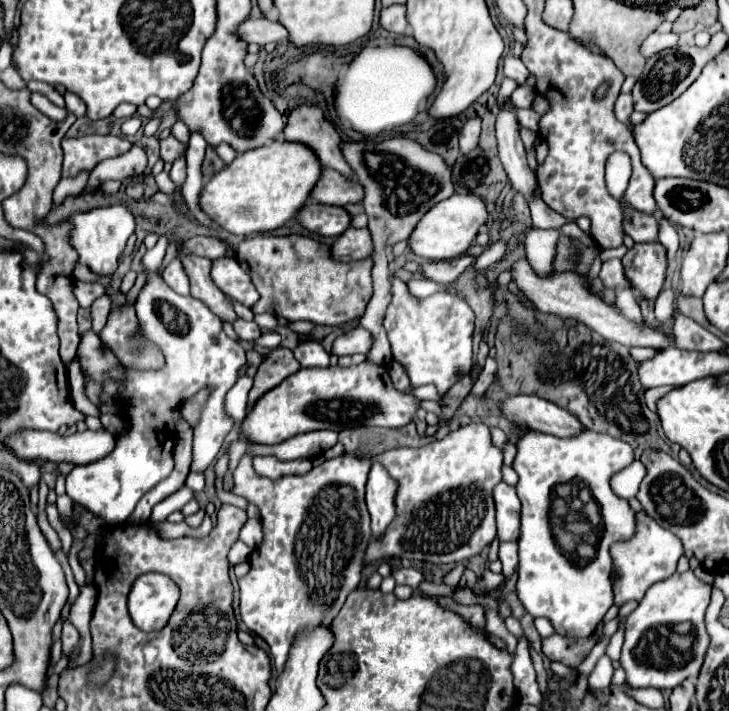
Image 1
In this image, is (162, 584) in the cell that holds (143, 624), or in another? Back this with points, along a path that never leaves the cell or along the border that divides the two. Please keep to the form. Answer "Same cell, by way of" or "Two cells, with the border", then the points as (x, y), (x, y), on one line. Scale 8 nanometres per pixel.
Same cell, by way of (152, 605)

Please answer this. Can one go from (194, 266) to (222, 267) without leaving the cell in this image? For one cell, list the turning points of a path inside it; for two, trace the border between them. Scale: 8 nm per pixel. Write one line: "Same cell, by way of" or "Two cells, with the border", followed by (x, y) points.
Two cells, with the border (213, 261), (211, 270), (212, 279), (215, 281), (215, 284), (232, 301), (234, 301)

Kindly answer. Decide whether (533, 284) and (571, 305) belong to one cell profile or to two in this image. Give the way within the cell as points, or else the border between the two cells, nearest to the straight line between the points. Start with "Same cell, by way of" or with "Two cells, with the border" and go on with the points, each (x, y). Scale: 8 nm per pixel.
Same cell, by way of (557, 303)

